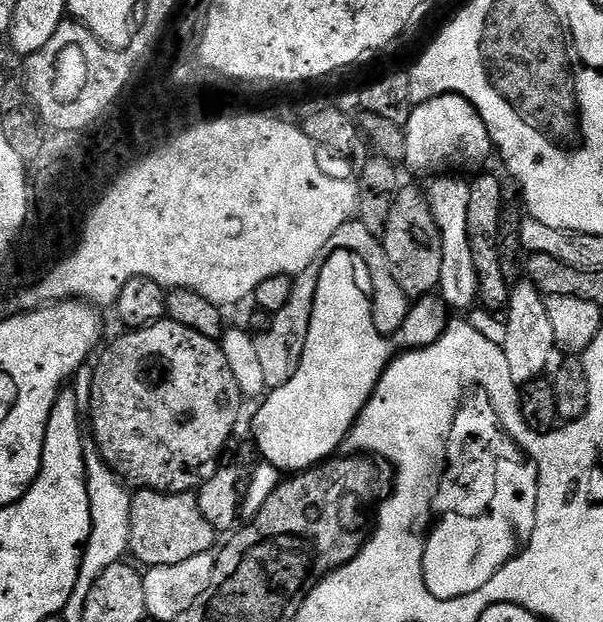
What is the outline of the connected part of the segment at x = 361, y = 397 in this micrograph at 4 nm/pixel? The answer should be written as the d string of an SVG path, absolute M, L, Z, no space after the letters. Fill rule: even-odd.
M344 249L332 252L327 258L325 267L321 267L321 279L317 279L317 295L313 299L313 315L309 319L309 335L305 339L305 351L301 355L301 363L297 367L297 371L293 375L293 379L289 379L289 383L285 383L281 387L270 390L262 398L259 410L255 413L255 445L259 448L260 458L264 462L274 466L277 470L287 475L302 473L308 469L314 469L323 464L324 461L336 456L340 452L341 446L344 444L347 436L350 434L355 421L362 413L362 409L369 403L370 397L374 393L374 389L378 385L383 372L393 360L393 352L391 353L391 345L384 334L377 331L375 326L375 314L373 312L373 301L370 296L363 297L363 289L359 286L359 269L361 273L361 265L355 254L345 251Z

